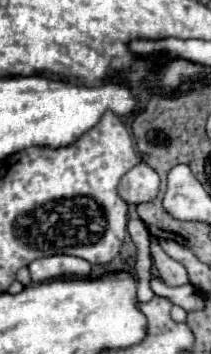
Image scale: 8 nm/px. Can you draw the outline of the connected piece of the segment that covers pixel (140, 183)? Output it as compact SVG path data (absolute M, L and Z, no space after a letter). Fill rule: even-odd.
M141 162L121 178L117 192L127 204L149 202L159 192L159 176L155 174L153 168Z

